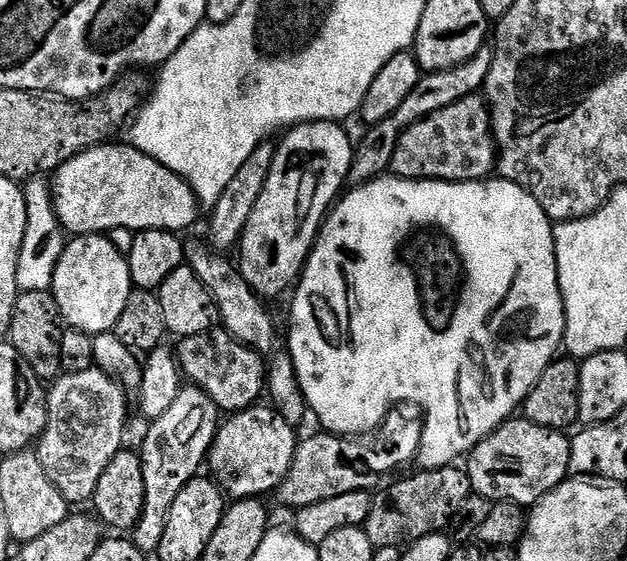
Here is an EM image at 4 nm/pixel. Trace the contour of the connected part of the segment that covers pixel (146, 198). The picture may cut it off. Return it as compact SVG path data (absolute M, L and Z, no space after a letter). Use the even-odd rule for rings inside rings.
M104 142L96 144L94 148L86 148L84 152L78 152L72 160L60 166L57 175L53 180L53 199L55 202L55 213L59 216L59 223L63 225L68 233L75 236L94 236L96 234L111 234L114 228L128 228L128 233L134 234L144 232L150 228L157 230L165 230L176 234L182 233L182 228L187 228L195 220L195 215L201 212L201 205L195 199L195 191L187 185L186 180L182 180L177 174L173 174L173 170L166 168L161 162L157 162L149 154L145 154L139 148L132 146L130 143L115 144L116 142Z

